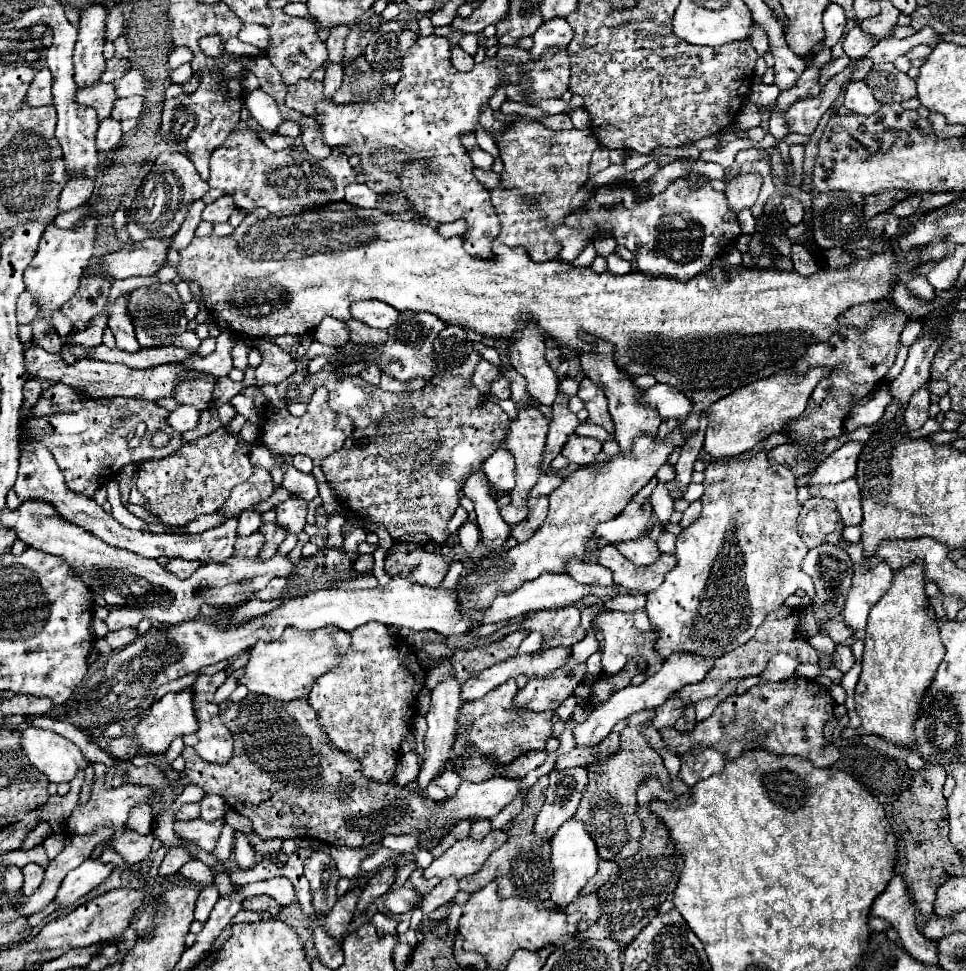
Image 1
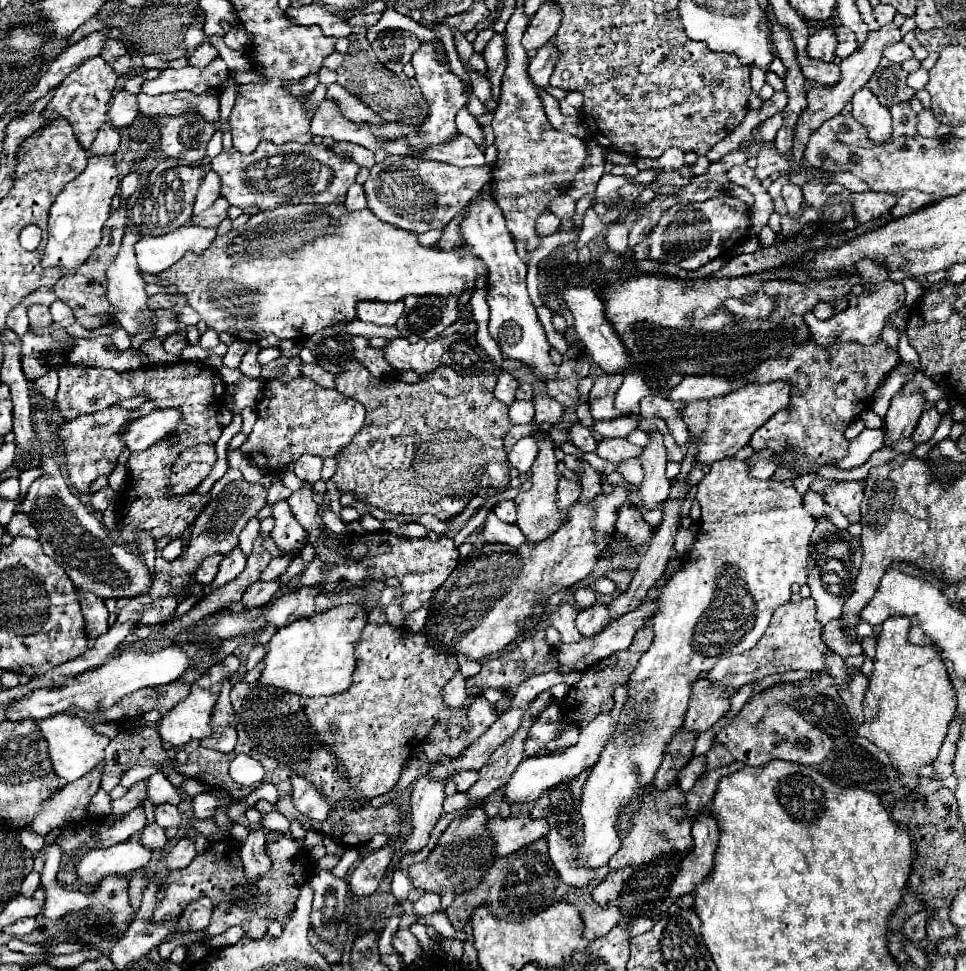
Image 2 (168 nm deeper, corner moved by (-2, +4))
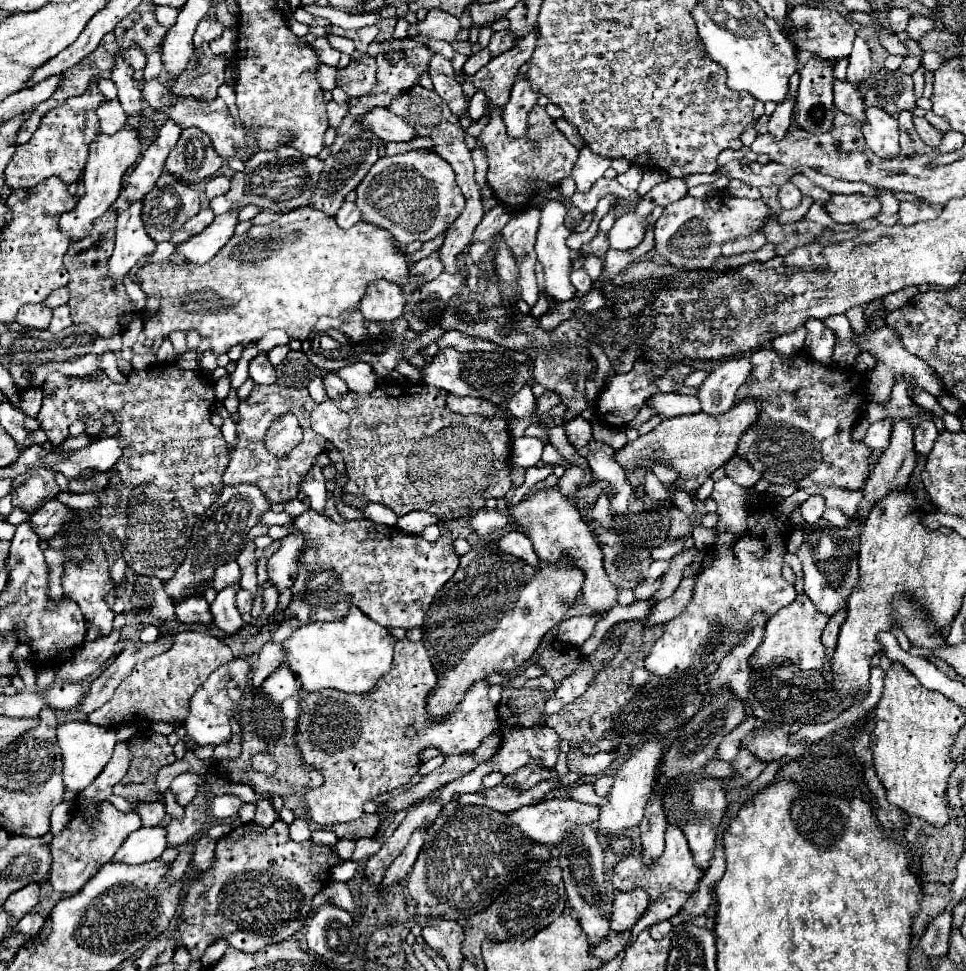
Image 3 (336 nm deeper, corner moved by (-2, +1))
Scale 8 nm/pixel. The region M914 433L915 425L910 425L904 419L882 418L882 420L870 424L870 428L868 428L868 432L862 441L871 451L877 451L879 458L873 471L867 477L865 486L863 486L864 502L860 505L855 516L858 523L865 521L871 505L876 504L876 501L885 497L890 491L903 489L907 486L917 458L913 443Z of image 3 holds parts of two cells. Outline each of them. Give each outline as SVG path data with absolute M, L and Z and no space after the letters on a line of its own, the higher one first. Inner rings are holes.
M882 418L882 420L871 423L862 441L871 451L878 453L885 451L890 443L892 425L893 419L891 418Z
M904 419L893 420L890 443L885 451L878 453L878 463L876 463L873 471L867 477L864 489L864 502L860 505L856 512L855 519L860 523L865 521L871 505L876 504L882 497L885 497L890 491L895 489L903 489L907 486L910 476L914 471L916 462L916 451L914 450L913 436L915 433L915 425L910 425Z

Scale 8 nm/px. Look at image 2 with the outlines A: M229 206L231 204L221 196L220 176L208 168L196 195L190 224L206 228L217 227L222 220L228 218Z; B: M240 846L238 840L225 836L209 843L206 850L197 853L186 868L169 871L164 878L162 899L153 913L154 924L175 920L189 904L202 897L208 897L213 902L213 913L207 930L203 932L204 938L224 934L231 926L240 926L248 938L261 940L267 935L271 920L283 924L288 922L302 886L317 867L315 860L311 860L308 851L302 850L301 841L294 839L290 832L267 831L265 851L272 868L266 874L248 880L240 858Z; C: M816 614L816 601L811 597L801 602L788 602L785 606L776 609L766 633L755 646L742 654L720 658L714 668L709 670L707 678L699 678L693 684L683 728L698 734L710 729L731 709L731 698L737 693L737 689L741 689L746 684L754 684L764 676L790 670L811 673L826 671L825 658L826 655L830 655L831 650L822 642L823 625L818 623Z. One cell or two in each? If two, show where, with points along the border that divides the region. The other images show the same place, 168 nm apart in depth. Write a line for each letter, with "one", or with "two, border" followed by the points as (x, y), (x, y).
A: two, border (220, 194), (206, 209), (193, 215)
B: one
C: two, border (706, 679), (717, 682), (720, 685), (733, 686), (736, 689)

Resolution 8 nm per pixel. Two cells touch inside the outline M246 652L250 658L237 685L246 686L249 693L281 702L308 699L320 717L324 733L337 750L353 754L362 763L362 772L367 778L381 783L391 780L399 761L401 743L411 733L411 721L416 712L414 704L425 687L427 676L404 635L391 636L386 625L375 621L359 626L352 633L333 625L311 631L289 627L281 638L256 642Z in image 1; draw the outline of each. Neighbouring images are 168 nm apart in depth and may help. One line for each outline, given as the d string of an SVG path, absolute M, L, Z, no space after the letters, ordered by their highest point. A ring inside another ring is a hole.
M367 622L352 631L351 646L341 662L314 682L307 699L332 745L353 754L362 763L364 776L386 783L395 772L401 743L411 733L414 704L426 676L404 635L391 636L386 625Z
M329 625L317 630L300 631L289 627L282 637L272 641L259 641L248 647L248 662L237 685L248 688L249 693L291 702L299 698L307 699L314 682L341 662L351 646L351 633L337 626Z

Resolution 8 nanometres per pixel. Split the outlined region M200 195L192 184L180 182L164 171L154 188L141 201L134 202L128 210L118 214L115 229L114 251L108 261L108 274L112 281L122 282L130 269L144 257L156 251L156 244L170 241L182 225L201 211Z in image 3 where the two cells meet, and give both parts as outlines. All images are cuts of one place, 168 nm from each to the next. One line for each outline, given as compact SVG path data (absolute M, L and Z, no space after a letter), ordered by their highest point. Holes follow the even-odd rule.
M164 171L154 188L151 189L146 196L141 199L142 203L142 222L146 234L154 240L155 243L163 241L170 241L172 235L178 229L182 228L182 225L194 217L201 211L200 195L192 184L186 184L186 182L180 182L176 177L171 176L171 173Z
M137 201L118 214L114 251L107 263L112 281L122 282L140 259L156 251L157 243L146 234L141 211L142 203Z

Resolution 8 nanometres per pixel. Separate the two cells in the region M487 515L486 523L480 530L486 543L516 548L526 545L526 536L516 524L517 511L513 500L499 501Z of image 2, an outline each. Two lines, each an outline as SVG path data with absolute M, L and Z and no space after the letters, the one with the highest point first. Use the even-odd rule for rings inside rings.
M502 500L498 502L492 509L494 515L508 524L516 524L517 511L513 500Z
M491 511L487 515L486 523L480 530L486 543L507 544L516 548L526 545L526 536L524 536L517 524L502 522Z

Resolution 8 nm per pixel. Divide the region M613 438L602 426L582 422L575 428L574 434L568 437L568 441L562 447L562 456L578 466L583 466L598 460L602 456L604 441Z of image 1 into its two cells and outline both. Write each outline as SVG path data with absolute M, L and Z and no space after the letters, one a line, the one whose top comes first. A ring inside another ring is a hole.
M589 421L582 422L578 427L576 427L574 434L583 437L596 438L602 443L613 438L613 435L610 435L610 433L602 426L589 423Z
M570 435L562 447L562 456L578 466L583 466L598 460L602 456L603 443L592 437Z

